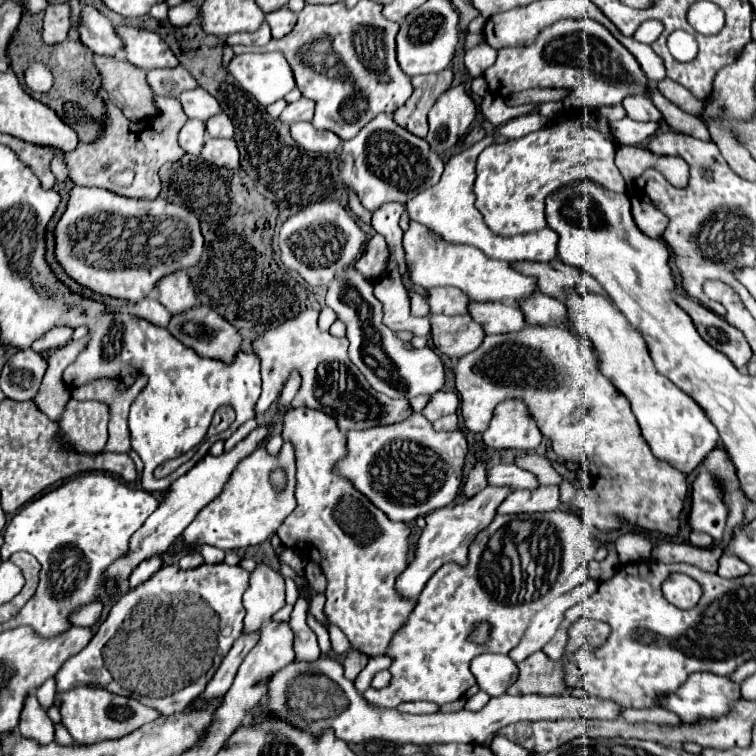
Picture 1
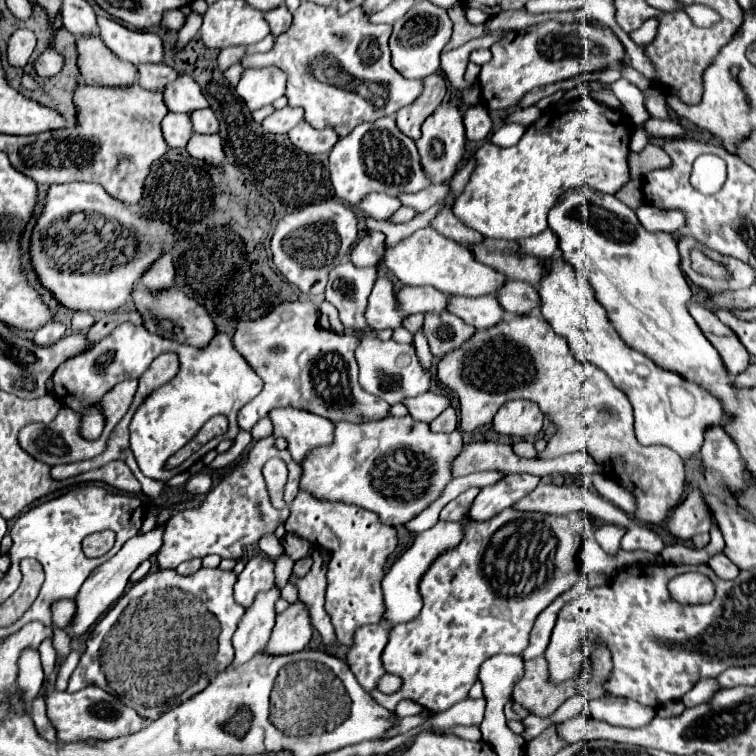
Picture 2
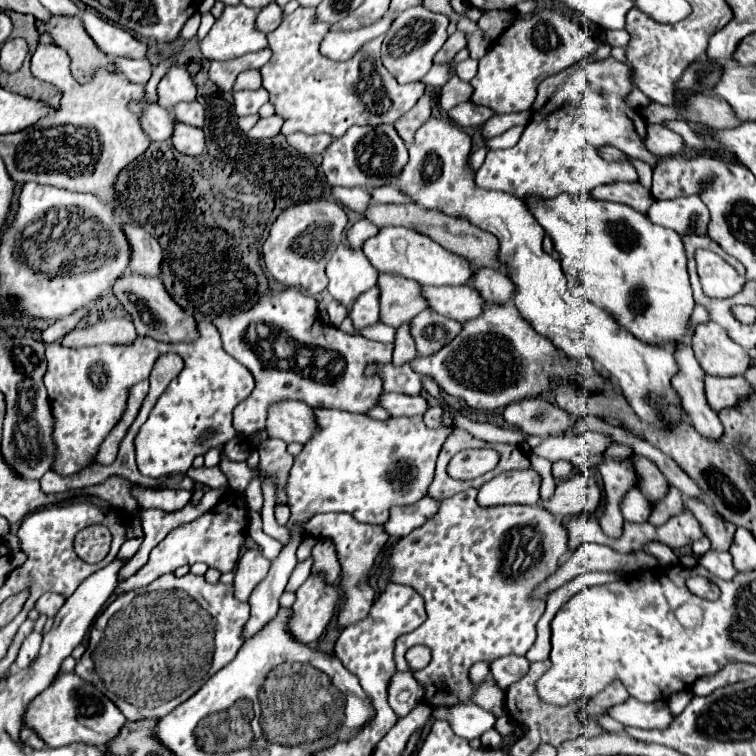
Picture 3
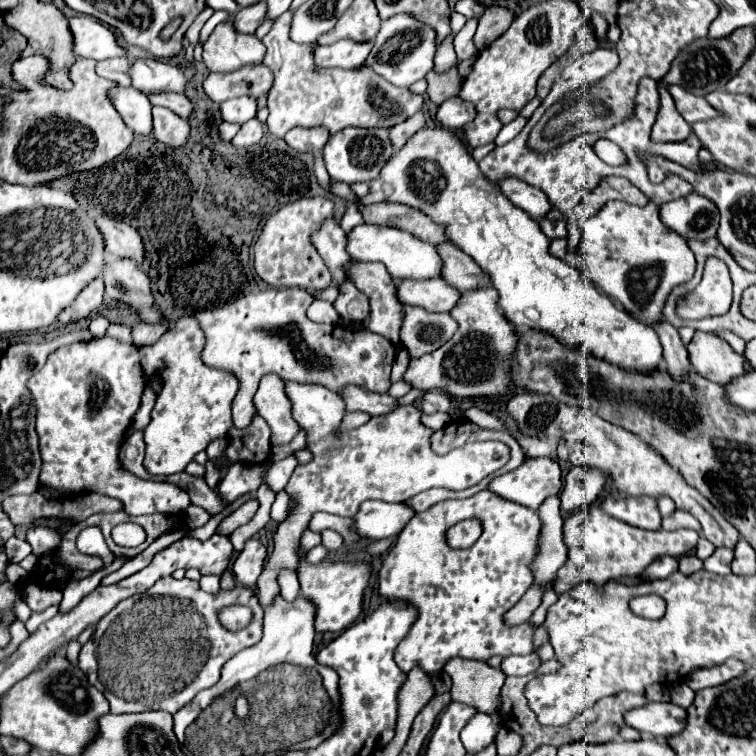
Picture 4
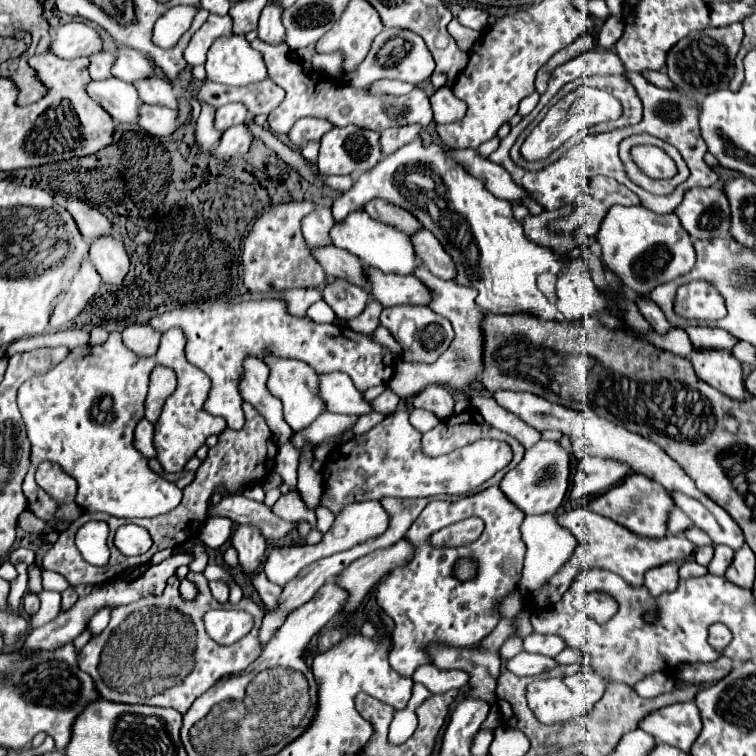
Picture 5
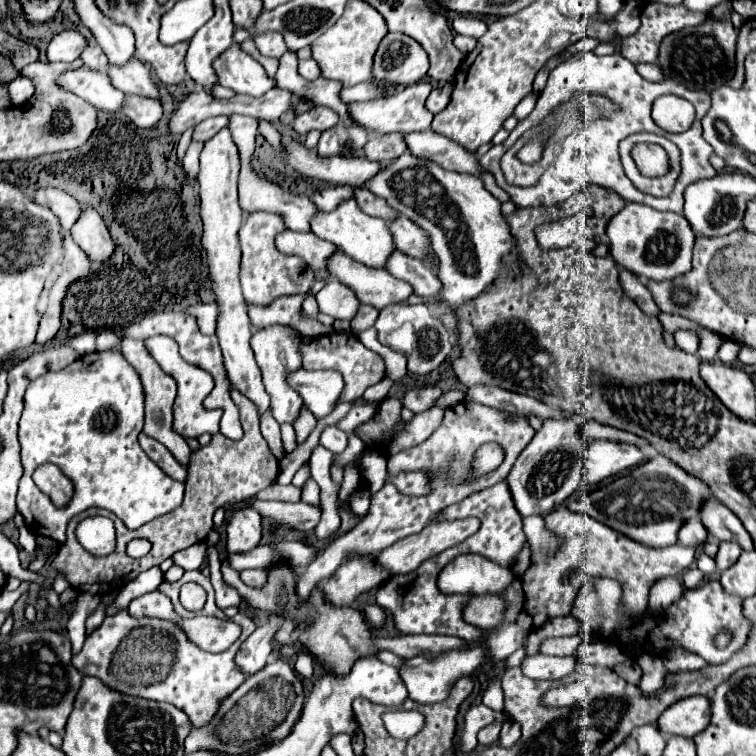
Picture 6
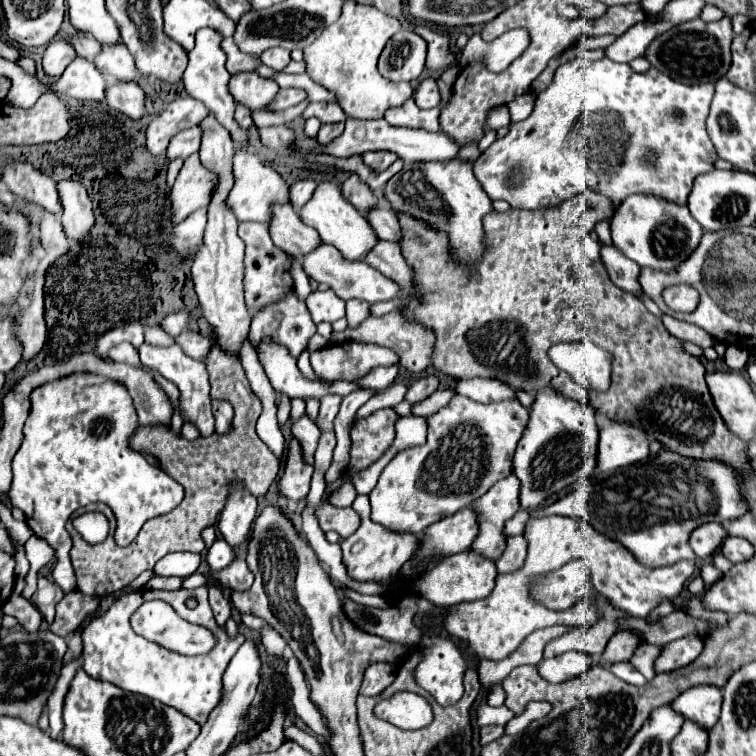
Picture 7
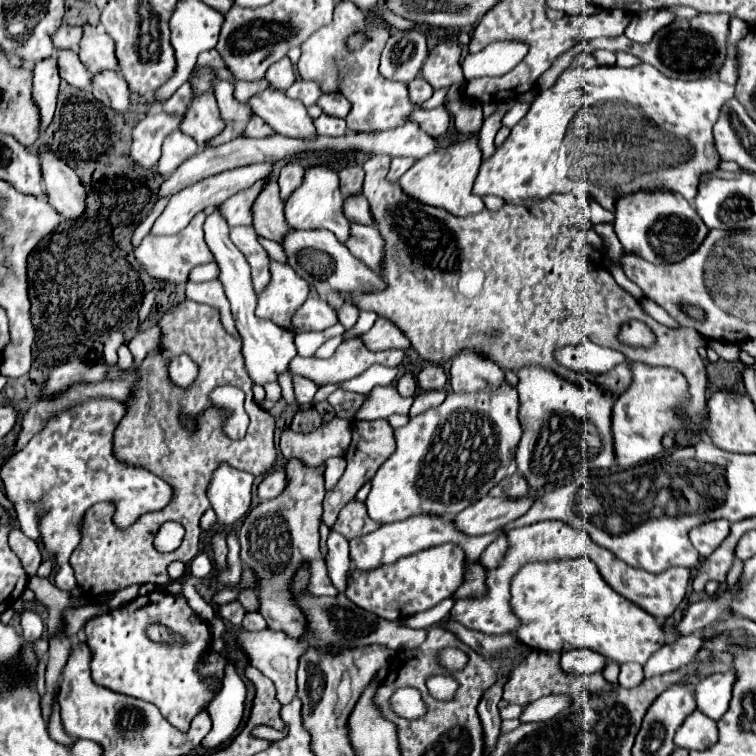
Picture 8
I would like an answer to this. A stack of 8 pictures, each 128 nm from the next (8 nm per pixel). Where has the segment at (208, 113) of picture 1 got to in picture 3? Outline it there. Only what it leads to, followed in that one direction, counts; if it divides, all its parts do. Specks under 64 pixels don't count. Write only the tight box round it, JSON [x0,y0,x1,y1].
[158,66,196,108]

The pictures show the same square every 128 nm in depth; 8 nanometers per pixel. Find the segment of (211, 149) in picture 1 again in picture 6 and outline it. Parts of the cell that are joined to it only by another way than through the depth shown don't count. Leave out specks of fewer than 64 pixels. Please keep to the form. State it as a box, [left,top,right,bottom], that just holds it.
[122,96,162,128]

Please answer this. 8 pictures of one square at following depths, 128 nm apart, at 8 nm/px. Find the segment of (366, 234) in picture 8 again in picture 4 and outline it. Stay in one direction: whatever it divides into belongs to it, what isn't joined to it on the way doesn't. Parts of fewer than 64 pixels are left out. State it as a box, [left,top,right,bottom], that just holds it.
[404,288,518,398]

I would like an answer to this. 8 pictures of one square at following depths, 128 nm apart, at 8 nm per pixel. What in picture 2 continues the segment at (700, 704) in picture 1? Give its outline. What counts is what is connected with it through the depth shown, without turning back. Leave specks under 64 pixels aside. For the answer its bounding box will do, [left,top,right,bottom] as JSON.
[680,678,720,708]

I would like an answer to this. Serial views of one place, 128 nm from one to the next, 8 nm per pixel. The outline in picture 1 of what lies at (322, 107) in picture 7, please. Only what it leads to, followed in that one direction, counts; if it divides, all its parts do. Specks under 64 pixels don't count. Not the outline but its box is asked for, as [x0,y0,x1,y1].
[292,122,342,152]

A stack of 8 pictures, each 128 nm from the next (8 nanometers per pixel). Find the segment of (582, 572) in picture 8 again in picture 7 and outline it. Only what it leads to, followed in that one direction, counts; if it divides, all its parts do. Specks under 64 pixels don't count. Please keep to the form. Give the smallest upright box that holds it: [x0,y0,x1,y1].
[532,560,660,682]

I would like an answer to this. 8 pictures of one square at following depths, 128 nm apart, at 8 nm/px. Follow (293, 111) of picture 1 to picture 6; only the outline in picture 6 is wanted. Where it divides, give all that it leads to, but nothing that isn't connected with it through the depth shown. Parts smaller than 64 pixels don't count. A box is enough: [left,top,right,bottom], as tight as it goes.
[200,130,270,414]

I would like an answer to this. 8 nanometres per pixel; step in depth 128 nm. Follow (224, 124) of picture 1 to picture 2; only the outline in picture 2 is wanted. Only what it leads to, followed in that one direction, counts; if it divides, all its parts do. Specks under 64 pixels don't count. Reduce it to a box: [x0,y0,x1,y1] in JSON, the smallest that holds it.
[190,108,220,134]

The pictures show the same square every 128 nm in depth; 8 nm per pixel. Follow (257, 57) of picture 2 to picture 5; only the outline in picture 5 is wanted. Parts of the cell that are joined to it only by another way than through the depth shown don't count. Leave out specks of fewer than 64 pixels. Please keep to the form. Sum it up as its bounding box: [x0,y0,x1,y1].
[252,40,432,134]

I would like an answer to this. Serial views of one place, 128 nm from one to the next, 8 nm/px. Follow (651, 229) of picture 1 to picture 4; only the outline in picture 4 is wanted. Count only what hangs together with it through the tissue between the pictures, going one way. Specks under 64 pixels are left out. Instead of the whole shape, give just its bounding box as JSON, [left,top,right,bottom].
[660,192,720,240]

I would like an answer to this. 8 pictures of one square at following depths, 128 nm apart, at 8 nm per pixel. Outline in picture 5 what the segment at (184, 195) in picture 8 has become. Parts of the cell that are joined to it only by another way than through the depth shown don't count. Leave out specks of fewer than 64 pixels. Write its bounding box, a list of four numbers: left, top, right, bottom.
[196,102,222,150]

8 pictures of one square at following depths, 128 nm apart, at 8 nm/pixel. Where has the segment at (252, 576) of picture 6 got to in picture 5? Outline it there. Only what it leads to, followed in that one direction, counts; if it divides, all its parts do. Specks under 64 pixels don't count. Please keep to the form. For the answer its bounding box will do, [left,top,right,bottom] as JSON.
[252,572,282,612]

